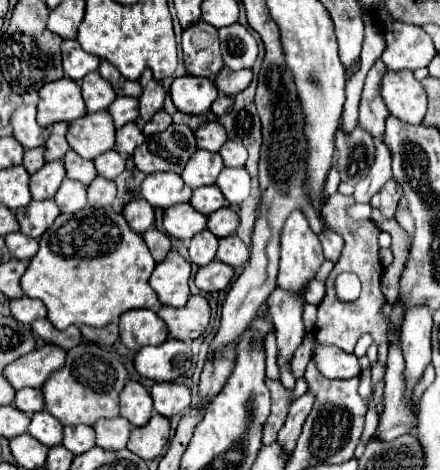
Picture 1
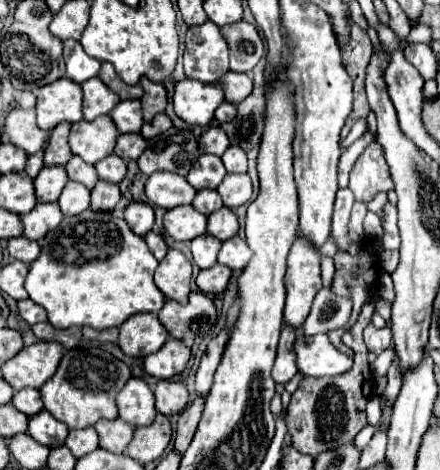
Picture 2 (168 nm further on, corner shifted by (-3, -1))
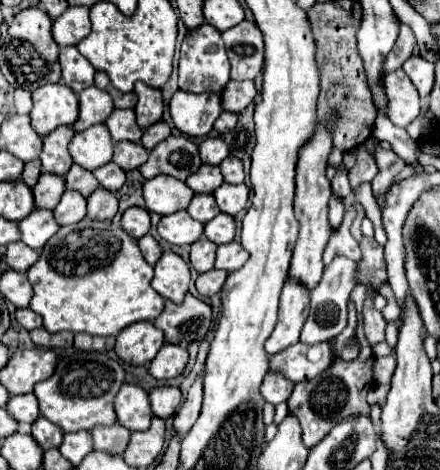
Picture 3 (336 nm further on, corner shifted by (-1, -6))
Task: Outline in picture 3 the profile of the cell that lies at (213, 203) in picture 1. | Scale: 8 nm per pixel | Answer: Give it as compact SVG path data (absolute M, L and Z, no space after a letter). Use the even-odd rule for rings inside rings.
M194 195L194 199L188 205L188 213L192 219L200 223L208 223L220 213L220 209L214 201L214 195Z

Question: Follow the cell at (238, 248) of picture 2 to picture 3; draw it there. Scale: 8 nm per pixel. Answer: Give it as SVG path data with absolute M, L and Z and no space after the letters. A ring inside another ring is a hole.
M226 243L218 247L218 255L216 255L216 269L224 269L224 271L236 271L240 269L244 263L248 261L248 251L238 243Z

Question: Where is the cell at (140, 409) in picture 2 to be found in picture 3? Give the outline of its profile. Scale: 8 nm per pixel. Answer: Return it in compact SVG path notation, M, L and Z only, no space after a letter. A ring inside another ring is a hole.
M124 383L116 395L114 409L120 425L128 427L130 431L148 431L152 409L148 403L148 393L142 387Z

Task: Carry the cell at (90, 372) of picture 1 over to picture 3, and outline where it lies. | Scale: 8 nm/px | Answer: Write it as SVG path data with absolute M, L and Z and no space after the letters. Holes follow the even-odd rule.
M74 347L66 349L62 355L66 357L62 357L62 361L58 363L56 373L46 381L36 383L34 387L34 395L40 403L40 415L58 425L64 433L80 429L90 431L98 425L92 421L116 421L114 397L124 383L124 369L120 367L120 363L106 357L104 353L80 351Z

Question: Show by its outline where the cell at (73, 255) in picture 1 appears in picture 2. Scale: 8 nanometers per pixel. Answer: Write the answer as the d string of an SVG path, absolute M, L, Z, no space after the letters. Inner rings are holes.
M86 210L78 216L66 216L56 230L42 238L40 248L42 252L38 260L30 264L26 290L30 298L48 312L48 322L54 328L90 326L96 330L108 330L120 326L134 314L158 312L166 302L166 296L156 288L152 280L158 266L156 258L150 254L144 238L136 236L124 218L118 218L112 212Z

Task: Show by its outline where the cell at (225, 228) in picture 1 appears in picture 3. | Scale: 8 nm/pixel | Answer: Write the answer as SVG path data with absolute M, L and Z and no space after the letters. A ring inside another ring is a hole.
M226 213L216 215L212 221L208 221L204 225L204 235L216 245L224 245L228 241L234 241L234 233L236 233L234 219Z

